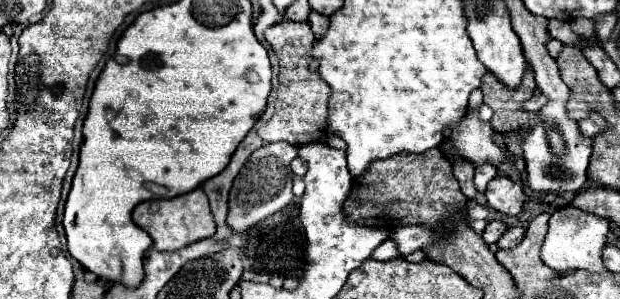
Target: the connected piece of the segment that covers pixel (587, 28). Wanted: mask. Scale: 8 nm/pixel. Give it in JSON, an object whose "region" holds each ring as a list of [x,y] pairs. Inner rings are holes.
{"region":[[[575,18],[570,21],[570,27],[579,36],[596,36],[594,22],[591,19]]]}

